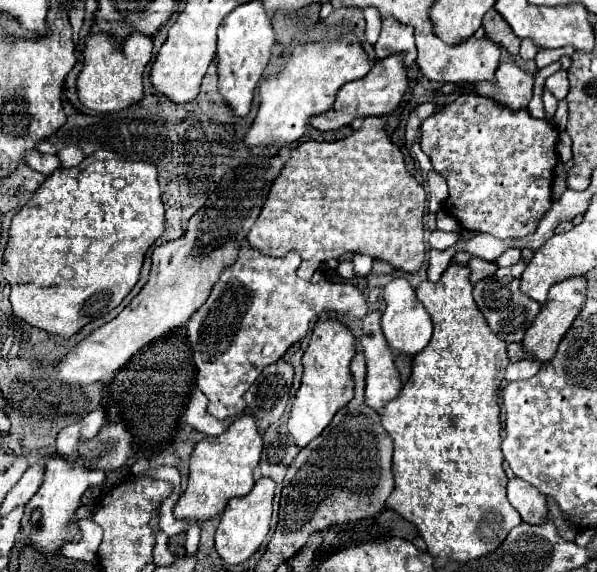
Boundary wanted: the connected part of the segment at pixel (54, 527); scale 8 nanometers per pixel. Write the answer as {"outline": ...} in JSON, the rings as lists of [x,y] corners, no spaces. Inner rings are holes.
{"outline":[[[50,457],[44,465],[44,481],[36,495],[28,501],[22,517],[22,535],[42,553],[54,555],[72,537],[78,537],[78,519],[75,514],[80,507],[80,498],[86,487],[101,485],[105,481],[102,470],[82,471],[80,467],[70,467],[60,457]]]}

